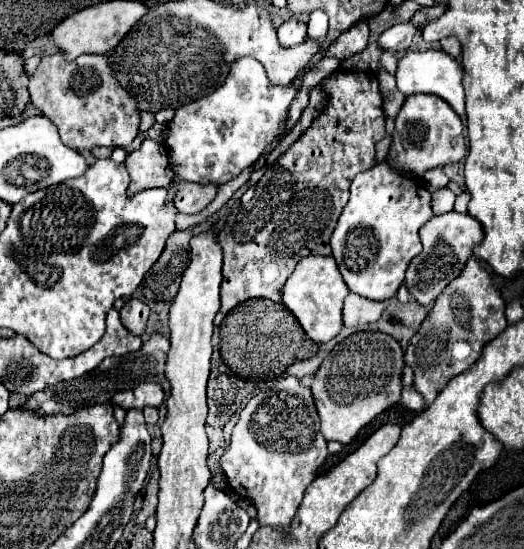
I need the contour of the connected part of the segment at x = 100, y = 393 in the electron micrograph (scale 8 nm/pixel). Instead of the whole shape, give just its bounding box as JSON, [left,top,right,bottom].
[17,332,169,416]

